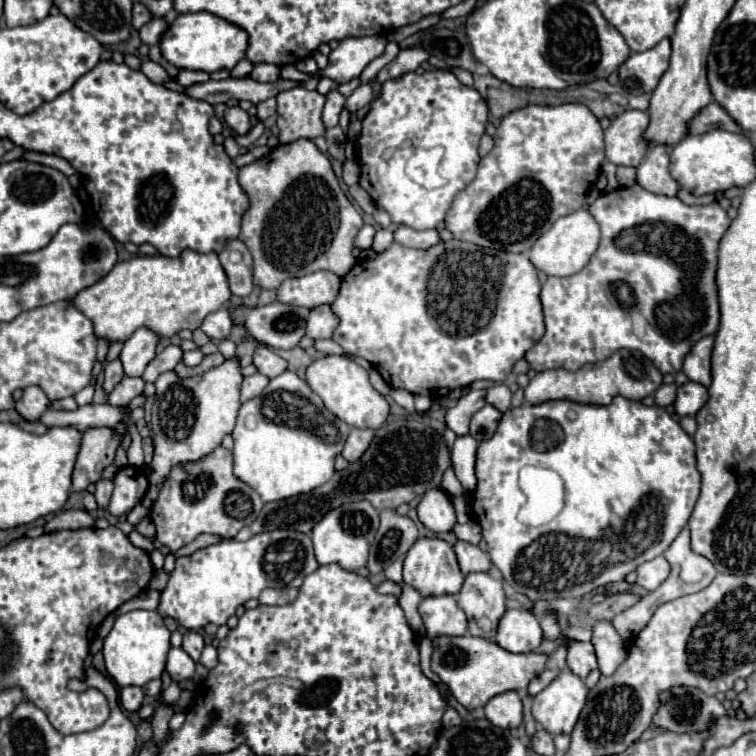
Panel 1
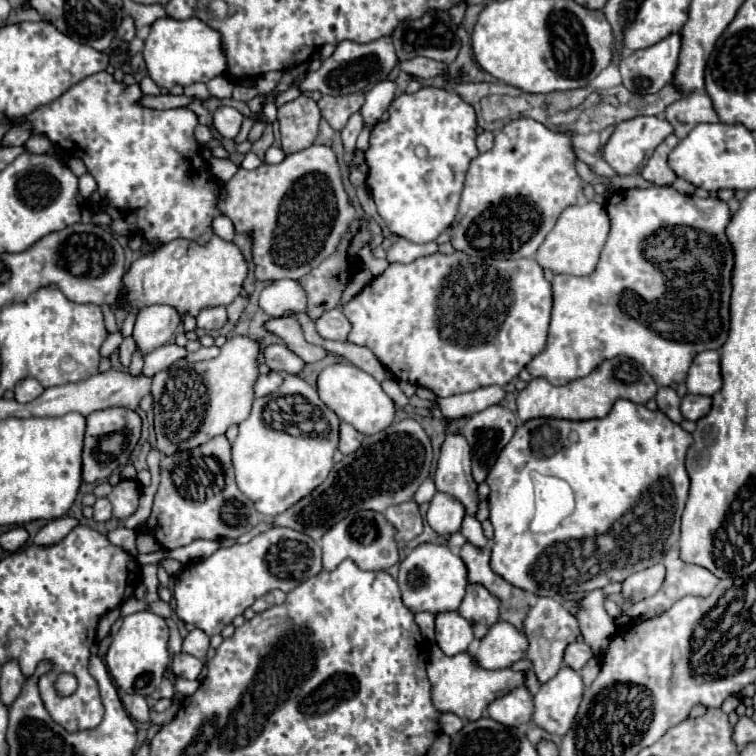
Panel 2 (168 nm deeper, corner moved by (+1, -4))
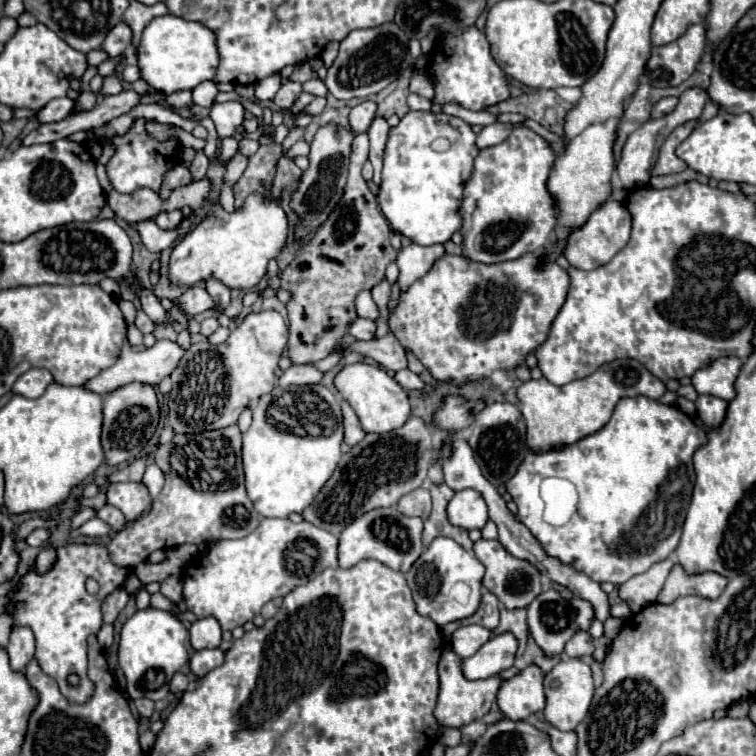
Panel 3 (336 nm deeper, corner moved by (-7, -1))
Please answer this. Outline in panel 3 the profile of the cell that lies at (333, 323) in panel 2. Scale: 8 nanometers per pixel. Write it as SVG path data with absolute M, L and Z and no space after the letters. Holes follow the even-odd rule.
M358 318L350 326L350 334L356 336L358 340L372 340L374 334L376 334L376 322L374 320L366 320L366 318Z

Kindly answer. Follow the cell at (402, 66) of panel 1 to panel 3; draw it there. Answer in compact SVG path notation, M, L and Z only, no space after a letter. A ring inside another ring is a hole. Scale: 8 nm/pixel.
M374 118L368 136L370 136L370 162L374 166L374 184L380 186L380 174L382 174L382 156L384 156L384 146L388 140L388 122L384 118Z

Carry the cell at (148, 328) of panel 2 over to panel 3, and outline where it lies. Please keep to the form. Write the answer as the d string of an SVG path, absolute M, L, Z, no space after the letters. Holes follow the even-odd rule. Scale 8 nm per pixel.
M192 286L186 294L176 298L174 302L182 312L186 312L190 316L202 314L206 310L214 310L214 300L210 300L210 294L206 292L204 286Z

